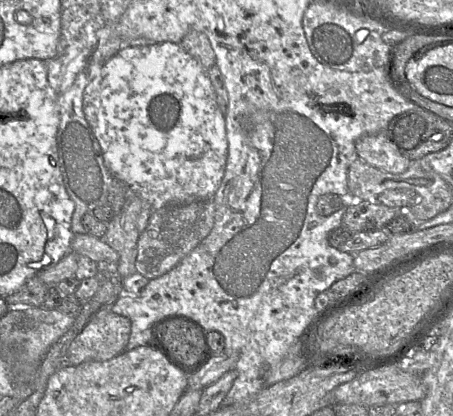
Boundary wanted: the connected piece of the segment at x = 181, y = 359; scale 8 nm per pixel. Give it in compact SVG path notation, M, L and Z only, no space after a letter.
M181 316L157 322L152 343L158 345L174 364L187 373L199 368L212 356L203 328L197 322Z

